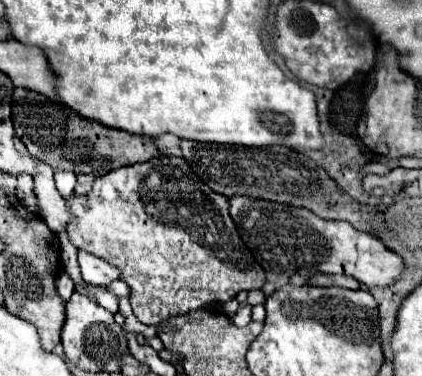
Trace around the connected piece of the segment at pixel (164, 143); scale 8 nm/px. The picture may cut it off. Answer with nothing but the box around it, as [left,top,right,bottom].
[155,134,181,156]

